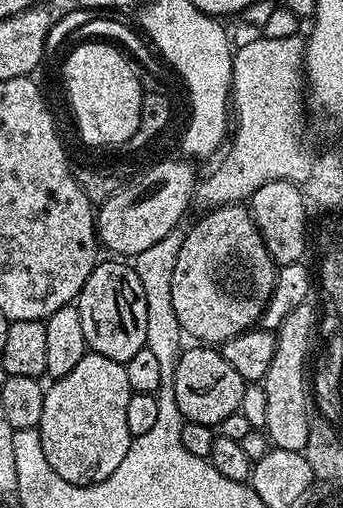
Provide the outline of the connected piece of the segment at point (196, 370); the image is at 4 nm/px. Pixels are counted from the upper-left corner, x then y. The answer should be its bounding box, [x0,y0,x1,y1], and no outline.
[173,345,245,428]

